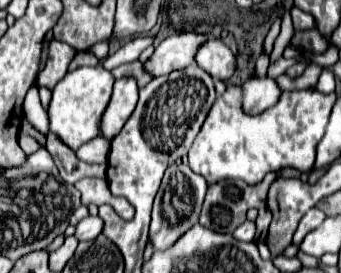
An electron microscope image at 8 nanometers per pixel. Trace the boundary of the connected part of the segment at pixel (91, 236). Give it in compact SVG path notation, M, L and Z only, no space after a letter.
M87 216L85 220L81 220L79 224L77 224L77 232L75 232L75 236L79 238L79 240L95 240L101 232L103 232L103 220L99 218L99 216Z

